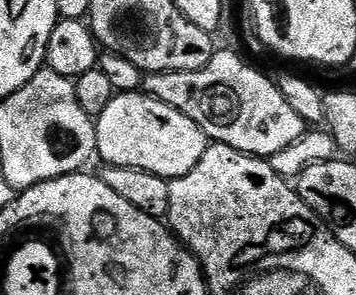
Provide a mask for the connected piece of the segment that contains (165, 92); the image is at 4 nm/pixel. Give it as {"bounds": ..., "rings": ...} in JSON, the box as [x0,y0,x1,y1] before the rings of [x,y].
{"bounds":[142,51,309,158],"rings":[[[216,51],[211,61],[201,70],[148,72],[143,78],[142,91],[157,98],[157,102],[165,102],[165,106],[173,106],[173,110],[181,110],[185,118],[193,118],[208,141],[233,146],[233,150],[241,150],[250,156],[270,158],[280,150],[285,150],[285,146],[297,142],[297,138],[301,138],[309,128],[301,114],[296,114],[293,106],[285,102],[278,83],[274,79],[270,80],[265,73],[258,72],[253,65],[246,64],[235,52]]]}

